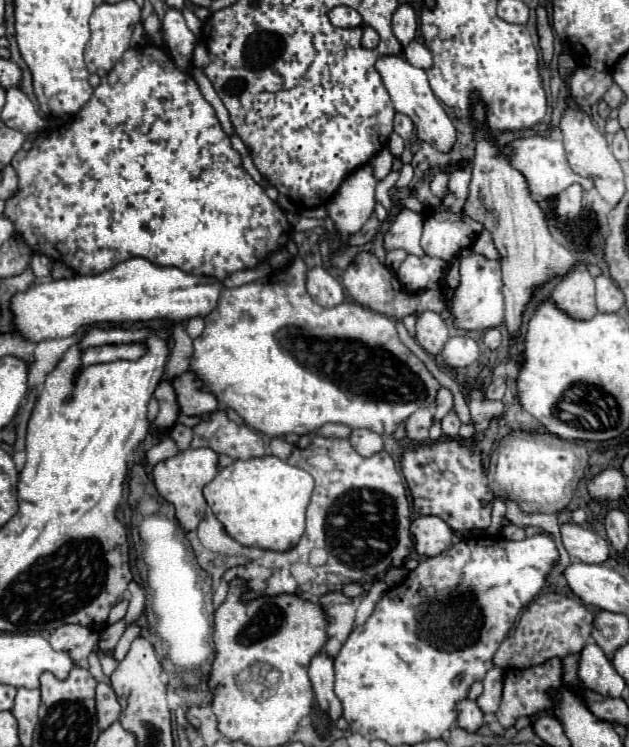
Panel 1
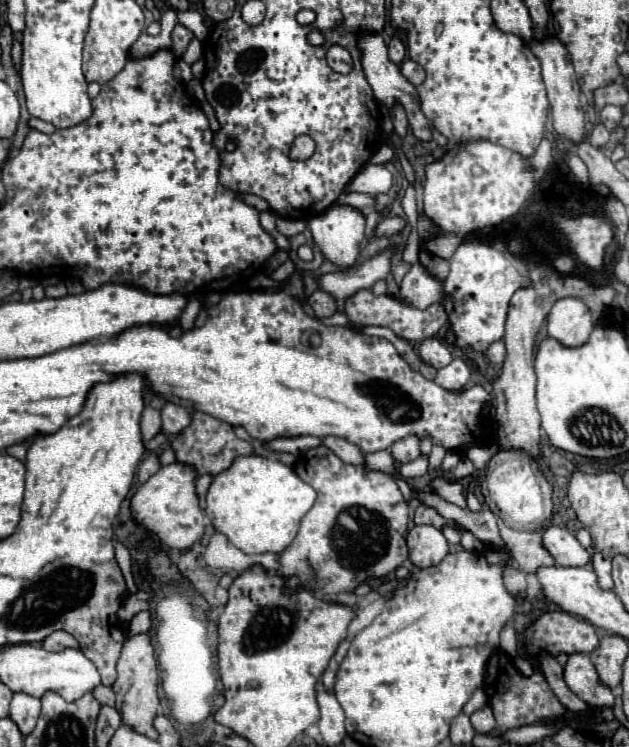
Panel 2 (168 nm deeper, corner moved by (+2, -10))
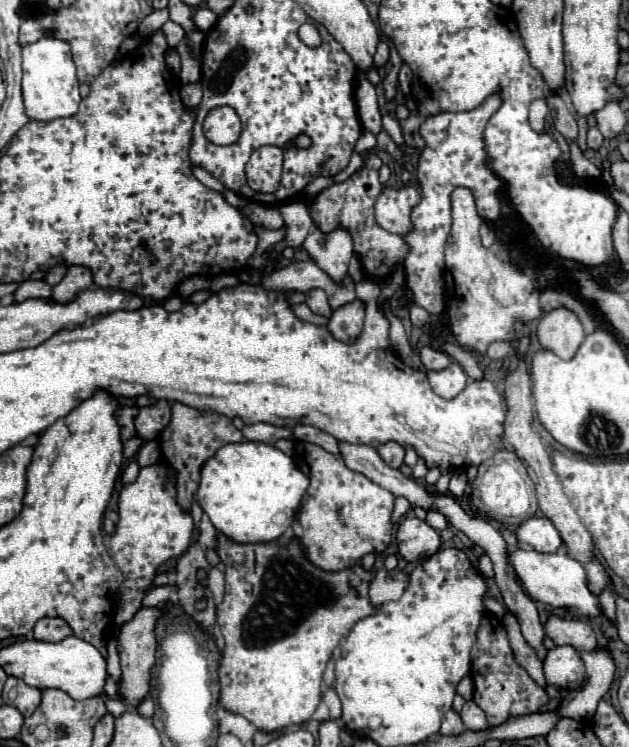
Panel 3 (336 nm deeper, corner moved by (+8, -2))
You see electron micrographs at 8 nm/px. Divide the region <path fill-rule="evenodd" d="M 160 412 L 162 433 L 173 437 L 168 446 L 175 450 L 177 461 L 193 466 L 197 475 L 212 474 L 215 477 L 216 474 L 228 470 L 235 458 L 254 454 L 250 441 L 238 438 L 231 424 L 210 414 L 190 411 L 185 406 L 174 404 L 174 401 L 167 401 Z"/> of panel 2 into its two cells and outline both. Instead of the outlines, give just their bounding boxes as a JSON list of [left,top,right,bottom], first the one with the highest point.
[[160,401,192,436],[168,411,254,477]]

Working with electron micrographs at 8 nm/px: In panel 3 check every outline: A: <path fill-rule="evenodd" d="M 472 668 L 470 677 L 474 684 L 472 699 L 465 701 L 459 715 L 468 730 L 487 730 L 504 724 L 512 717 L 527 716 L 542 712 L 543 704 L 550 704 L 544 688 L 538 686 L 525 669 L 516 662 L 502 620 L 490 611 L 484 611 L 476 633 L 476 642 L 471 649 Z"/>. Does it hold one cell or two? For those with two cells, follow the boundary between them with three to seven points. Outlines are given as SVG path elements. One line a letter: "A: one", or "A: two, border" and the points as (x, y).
A: two, border (472, 699), (484, 713), (489, 726)

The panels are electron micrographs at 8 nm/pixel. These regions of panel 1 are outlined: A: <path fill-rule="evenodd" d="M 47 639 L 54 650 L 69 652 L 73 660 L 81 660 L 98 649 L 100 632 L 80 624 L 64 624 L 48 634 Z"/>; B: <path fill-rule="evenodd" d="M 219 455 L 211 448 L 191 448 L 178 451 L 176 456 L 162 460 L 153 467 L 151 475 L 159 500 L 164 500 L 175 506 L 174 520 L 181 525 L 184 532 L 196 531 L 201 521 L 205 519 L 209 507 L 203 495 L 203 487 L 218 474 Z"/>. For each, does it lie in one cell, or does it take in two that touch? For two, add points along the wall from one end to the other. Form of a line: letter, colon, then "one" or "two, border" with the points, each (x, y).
A: one
B: one

